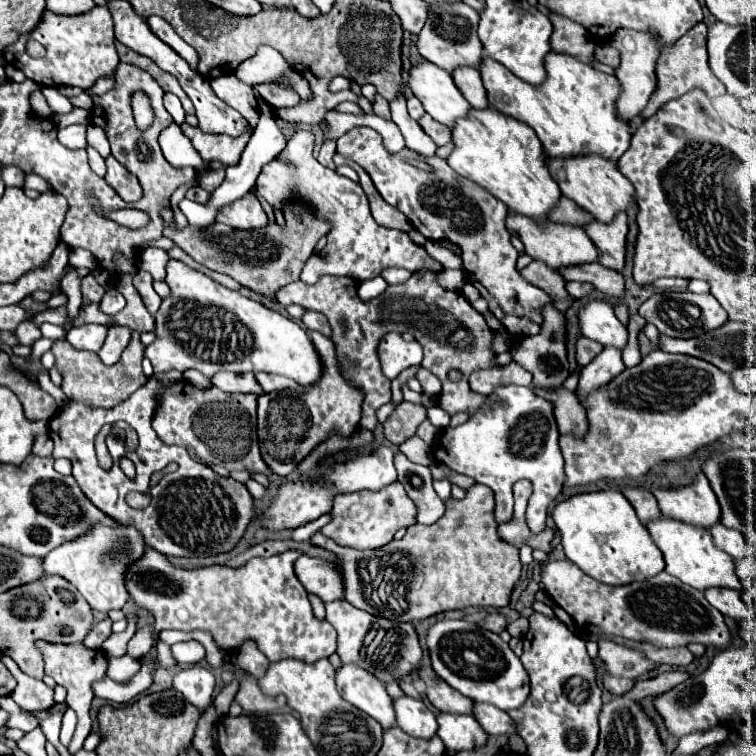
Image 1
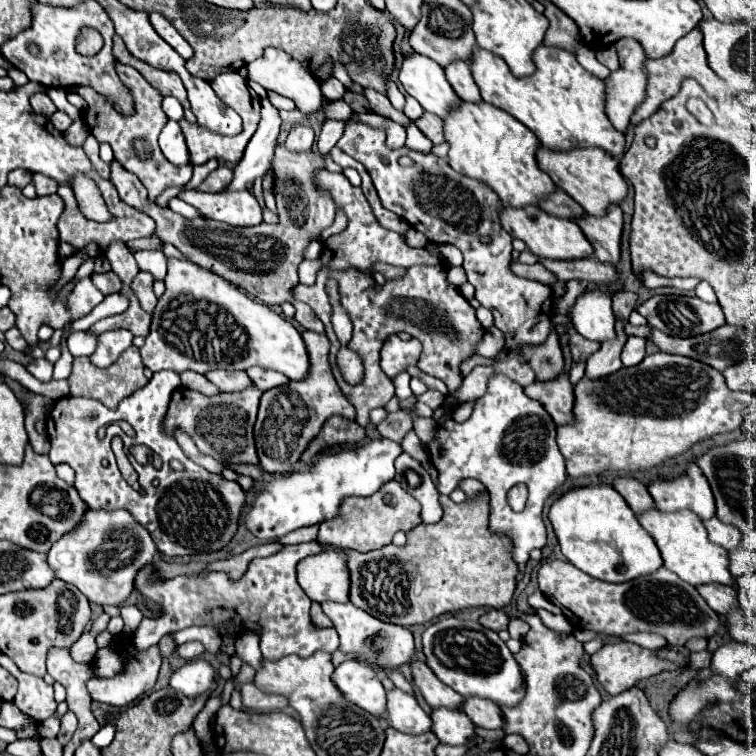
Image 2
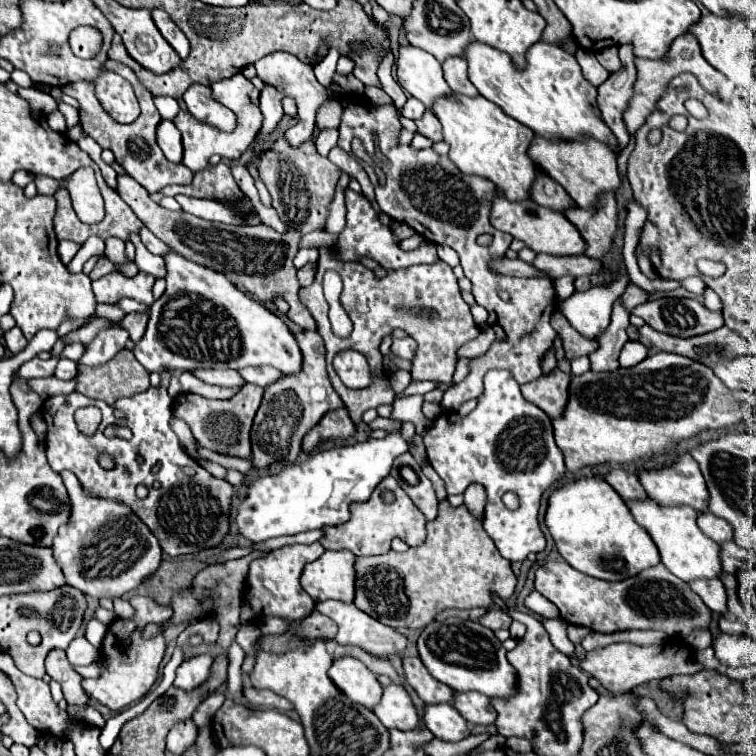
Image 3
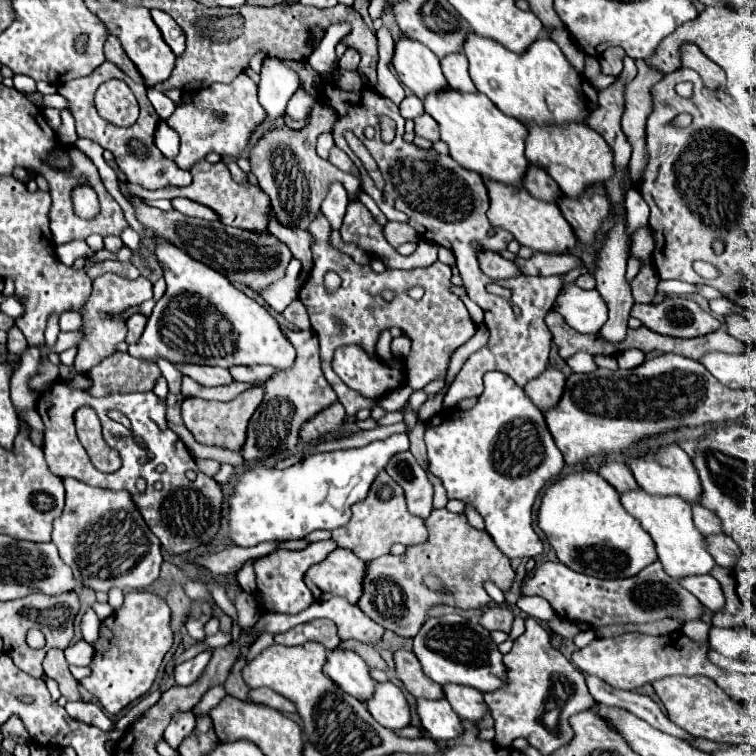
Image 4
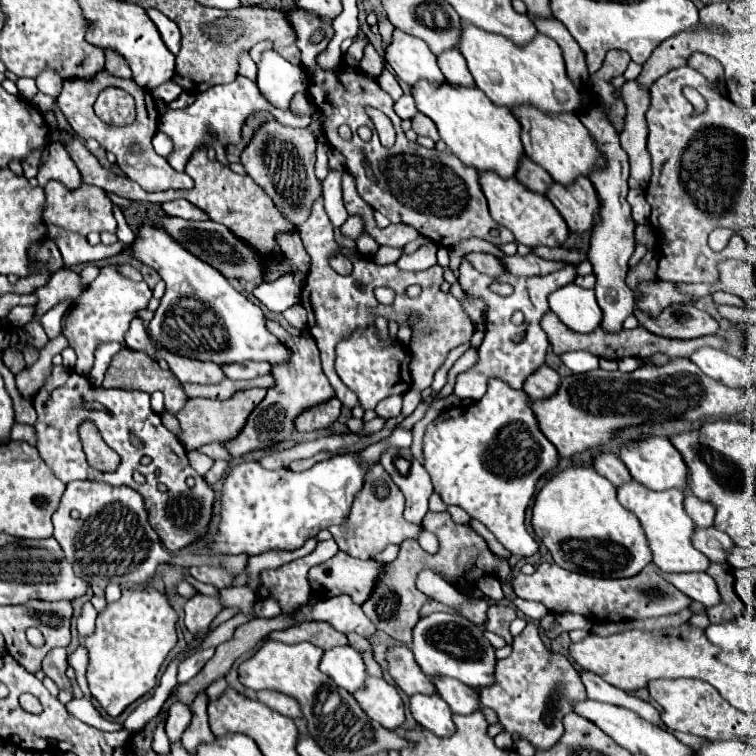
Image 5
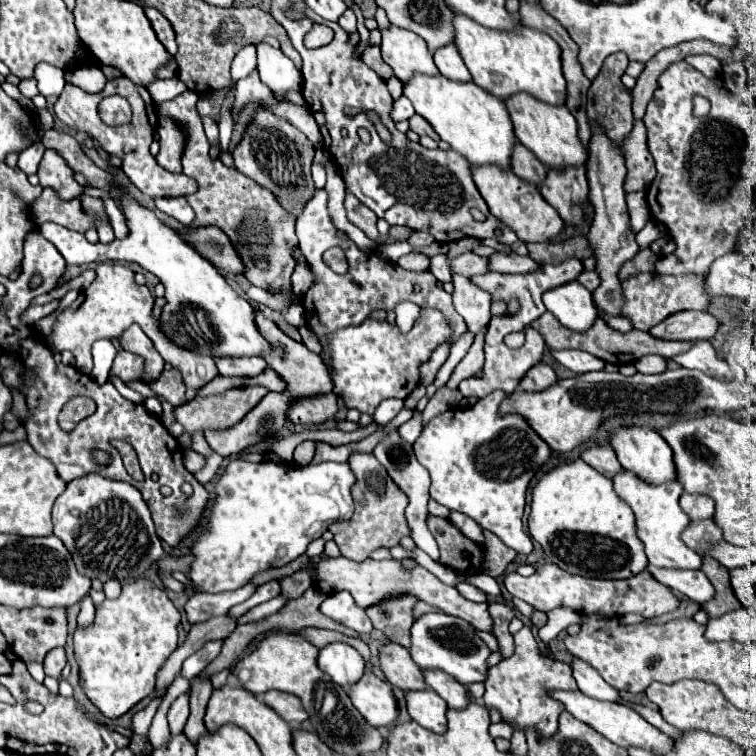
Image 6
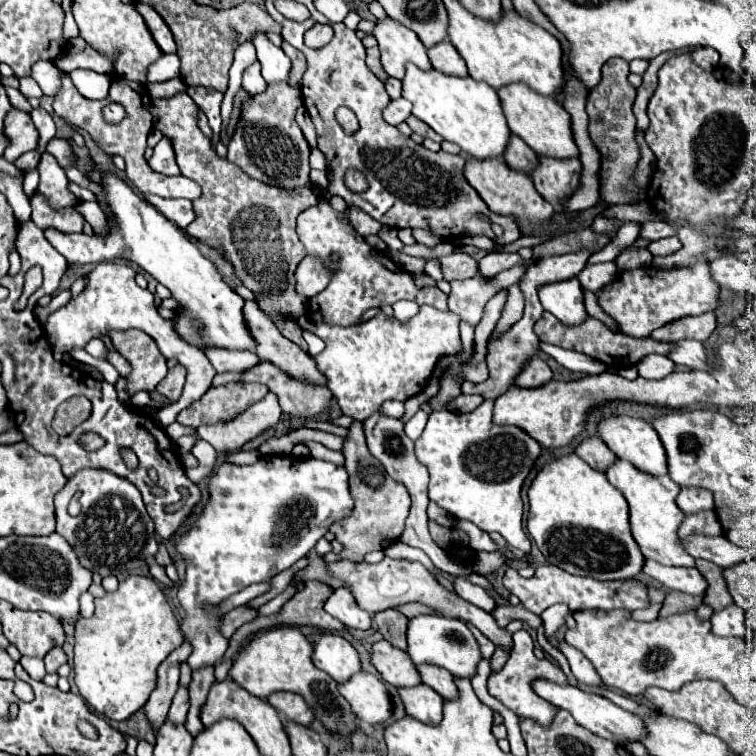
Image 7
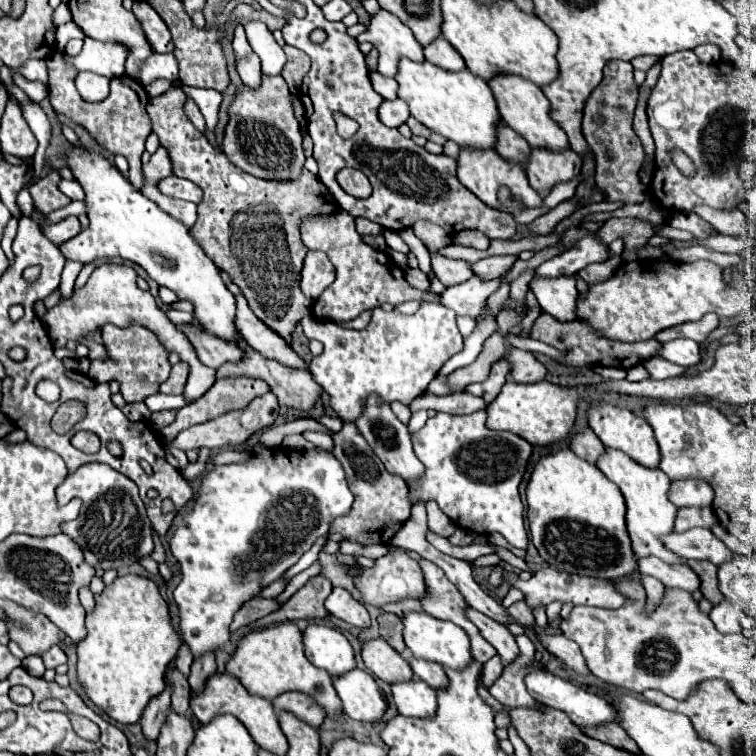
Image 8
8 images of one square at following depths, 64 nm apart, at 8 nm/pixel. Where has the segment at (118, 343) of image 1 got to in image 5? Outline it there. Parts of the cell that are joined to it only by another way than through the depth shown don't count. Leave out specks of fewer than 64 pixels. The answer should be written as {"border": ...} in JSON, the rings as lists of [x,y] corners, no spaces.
{"border":[[[102,266],[98,278],[94,284],[88,286],[88,290],[76,300],[76,304],[70,308],[66,324],[62,326],[62,334],[68,338],[70,346],[74,348],[78,360],[74,370],[82,376],[88,376],[88,372],[94,366],[94,352],[104,342],[122,342],[130,320],[136,316],[136,310],[146,308],[148,300],[153,296],[150,286],[142,282],[132,282],[116,272],[114,266]]]}

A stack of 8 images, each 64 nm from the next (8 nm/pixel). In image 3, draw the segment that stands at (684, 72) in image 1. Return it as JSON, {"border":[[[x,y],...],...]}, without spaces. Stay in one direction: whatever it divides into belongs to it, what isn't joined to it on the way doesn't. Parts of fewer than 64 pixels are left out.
{"border":[[[688,34],[676,38],[668,50],[668,56],[660,58],[660,60],[644,60],[644,58],[638,58],[636,60],[636,68],[638,68],[638,82],[636,82],[636,88],[634,88],[634,98],[630,100],[630,106],[624,114],[624,122],[628,126],[628,132],[634,134],[642,124],[644,120],[656,110],[656,102],[660,96],[664,96],[664,92],[668,90],[668,84],[672,82],[672,78],[676,78],[676,74],[684,74],[684,72],[690,72],[698,78],[698,82],[712,94],[718,94],[718,88],[726,82],[726,78],[714,70],[702,56],[702,50],[700,50],[700,44],[696,44],[696,38]]]}

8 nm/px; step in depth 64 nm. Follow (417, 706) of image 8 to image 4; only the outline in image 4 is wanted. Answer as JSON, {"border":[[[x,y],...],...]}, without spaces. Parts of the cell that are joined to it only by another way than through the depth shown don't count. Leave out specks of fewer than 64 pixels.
{"border":[[[418,698],[418,716],[422,720],[422,728],[434,740],[452,740],[462,736],[464,726],[460,716],[452,710],[452,706],[442,700],[422,700]]]}

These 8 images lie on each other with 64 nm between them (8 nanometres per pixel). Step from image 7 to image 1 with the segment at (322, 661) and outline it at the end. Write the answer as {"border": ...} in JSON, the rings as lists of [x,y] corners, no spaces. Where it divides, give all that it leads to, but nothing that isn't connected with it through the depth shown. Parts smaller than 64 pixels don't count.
{"border":[[[346,664],[336,672],[336,686],[344,700],[372,716],[384,730],[396,726],[396,712],[386,686],[364,668]]]}

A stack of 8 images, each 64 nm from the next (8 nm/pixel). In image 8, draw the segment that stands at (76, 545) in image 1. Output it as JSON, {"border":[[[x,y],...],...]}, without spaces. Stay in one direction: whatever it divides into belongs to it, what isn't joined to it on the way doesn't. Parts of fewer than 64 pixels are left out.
{"border":[[[84,464],[56,488],[56,500],[62,506],[74,496],[82,498],[82,510],[76,520],[62,522],[60,528],[80,544],[84,560],[92,564],[92,568],[100,566],[104,572],[110,568],[120,570],[152,554],[152,524],[138,496],[138,486],[128,476],[104,464]]]}

